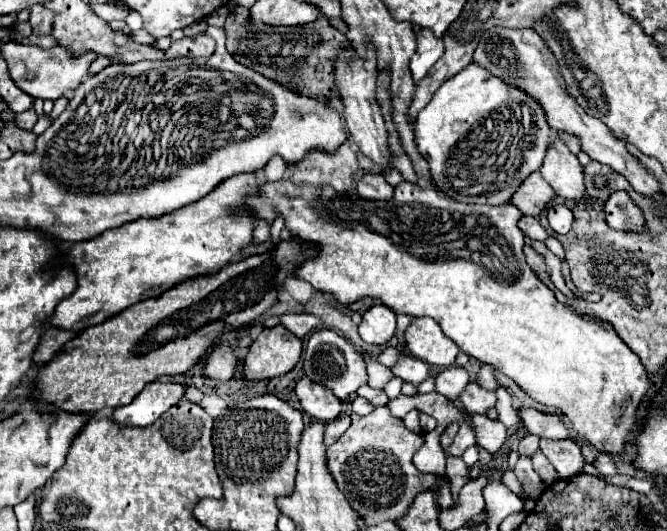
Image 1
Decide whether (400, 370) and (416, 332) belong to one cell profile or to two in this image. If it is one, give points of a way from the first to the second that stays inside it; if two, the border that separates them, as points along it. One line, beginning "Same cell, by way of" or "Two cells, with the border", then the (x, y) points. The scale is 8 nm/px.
Two cells, with the border (404, 348), (405, 351), (409, 353), (410, 356), (413, 356), (414, 358), (417, 358), (418, 360), (421, 360), (422, 362), (429, 364), (433, 369)

